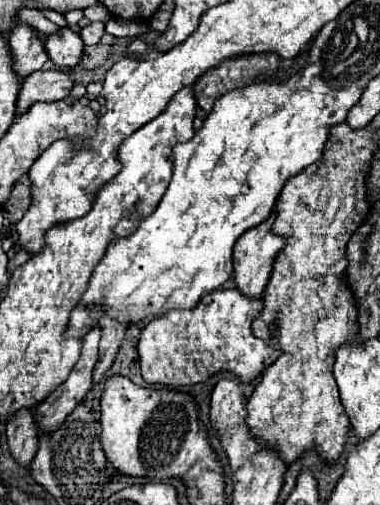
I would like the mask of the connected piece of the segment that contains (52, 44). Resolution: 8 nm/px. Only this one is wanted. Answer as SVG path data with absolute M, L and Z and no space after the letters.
M63 26L63 28L59 28L57 34L51 34L45 38L47 54L57 68L75 66L83 54L83 46L85 44L79 38L79 34L75 30L71 30L69 26Z

